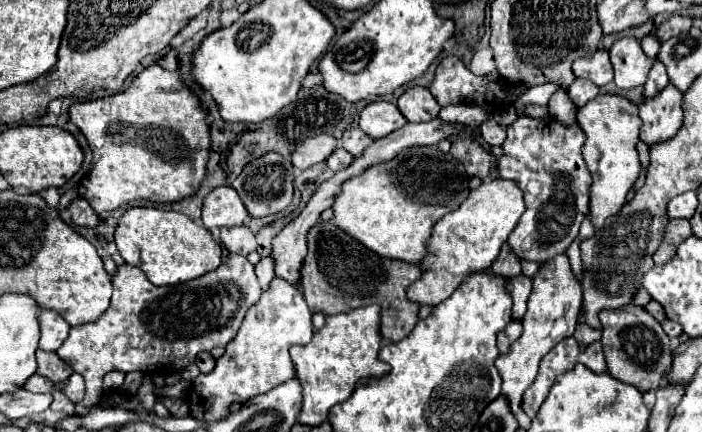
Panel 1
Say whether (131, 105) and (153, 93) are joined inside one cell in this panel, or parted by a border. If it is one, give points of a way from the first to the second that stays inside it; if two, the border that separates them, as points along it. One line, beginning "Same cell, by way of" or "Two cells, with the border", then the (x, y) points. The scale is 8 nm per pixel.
Same cell, by way of (141, 98)

